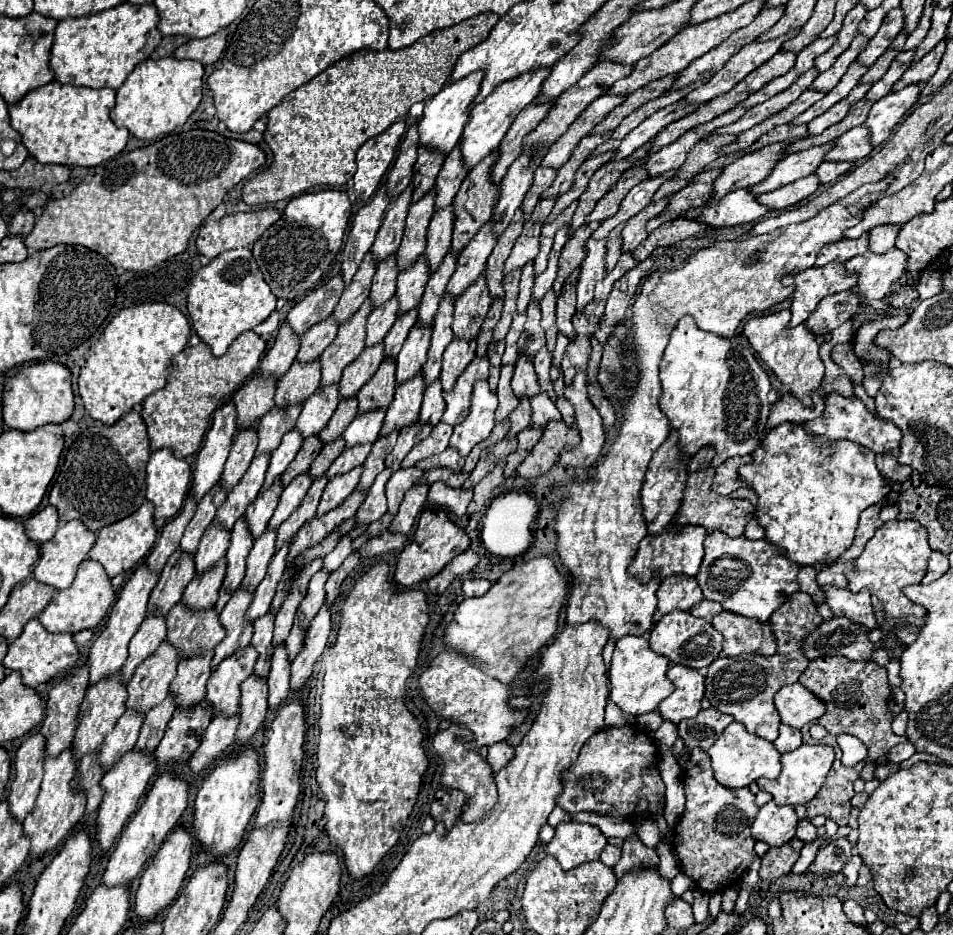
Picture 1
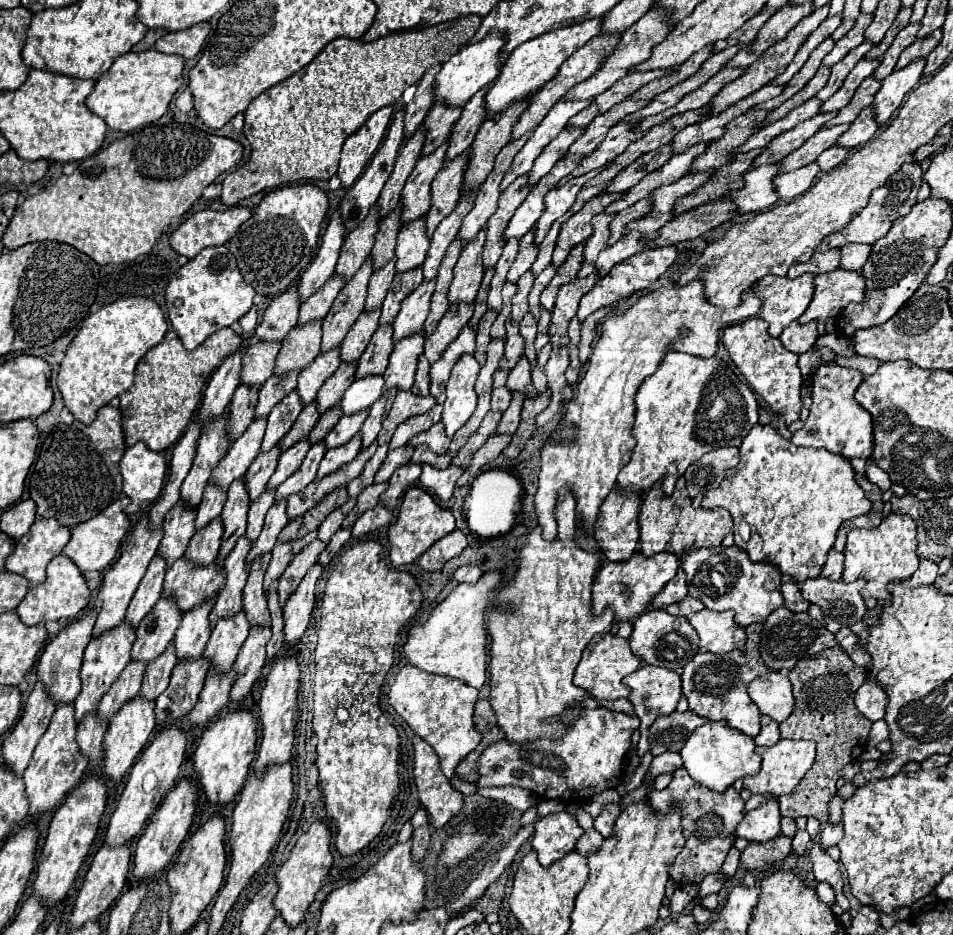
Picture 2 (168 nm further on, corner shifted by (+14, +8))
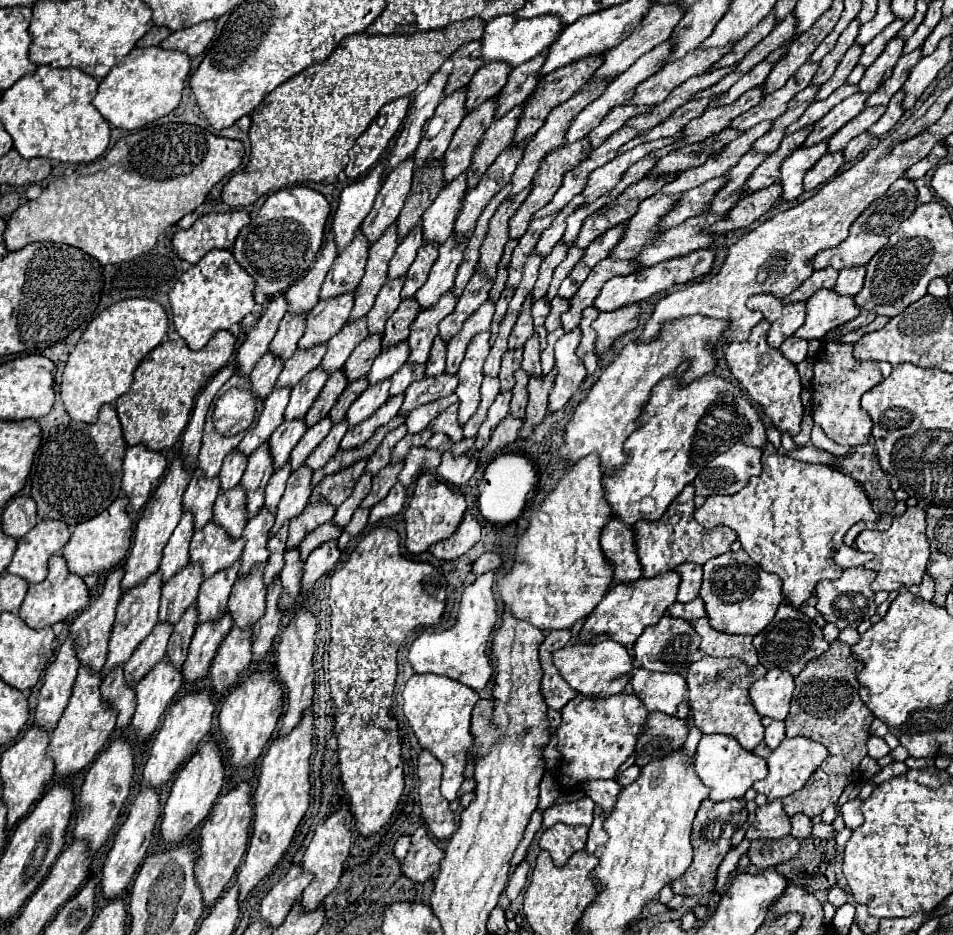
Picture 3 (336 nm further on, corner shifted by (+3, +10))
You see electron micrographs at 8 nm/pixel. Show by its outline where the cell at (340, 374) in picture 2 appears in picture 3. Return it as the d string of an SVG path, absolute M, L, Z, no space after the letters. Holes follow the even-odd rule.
M368 335L368 337L352 351L352 355L348 357L348 361L346 361L346 365L344 365L344 373L346 373L348 381L354 381L356 377L360 377L360 375L364 377L364 375L368 373L372 361L374 361L374 357L376 357L376 353L380 353L380 349L382 349L380 341L382 341L382 335Z

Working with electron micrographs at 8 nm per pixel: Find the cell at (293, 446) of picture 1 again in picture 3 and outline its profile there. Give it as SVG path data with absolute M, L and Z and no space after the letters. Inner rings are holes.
M322 365L314 367L306 377L302 377L298 381L298 385L292 387L292 395L290 395L290 403L286 407L284 419L288 419L288 421L304 419L306 411L310 409L310 405L316 401L318 393L322 391L326 379L328 379L328 373L324 373Z

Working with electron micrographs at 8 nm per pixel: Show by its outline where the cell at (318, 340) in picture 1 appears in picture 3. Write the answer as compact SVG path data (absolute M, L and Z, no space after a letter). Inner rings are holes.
M356 233L352 243L344 247L344 251L338 253L332 269L328 271L322 291L320 291L320 299L336 297L340 293L356 289L356 285L360 283L364 275L368 249L370 249L370 241L362 233Z

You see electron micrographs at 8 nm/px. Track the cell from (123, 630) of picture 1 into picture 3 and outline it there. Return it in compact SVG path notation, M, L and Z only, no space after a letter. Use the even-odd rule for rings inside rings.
M178 455L172 461L172 465L168 467L168 471L166 471L162 483L158 485L158 489L154 491L152 499L144 507L142 517L140 517L140 521L136 525L136 531L134 531L132 549L130 549L130 553L126 557L126 563L124 563L126 575L122 579L122 591L128 591L130 587L138 585L140 581L144 581L144 577L152 575L158 569L158 565L162 561L162 551L164 551L172 531L176 529L176 525L182 517L182 493L188 487L188 481L190 481L192 473L194 473L194 469L190 467L190 471L188 471L188 467L184 467L184 459Z

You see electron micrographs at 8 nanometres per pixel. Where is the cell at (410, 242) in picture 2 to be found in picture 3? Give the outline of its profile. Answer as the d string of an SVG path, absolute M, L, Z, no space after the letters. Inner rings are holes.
M466 173L458 175L452 183L446 185L446 189L440 191L432 207L428 207L428 213L424 213L424 243L438 241L444 243L448 235L454 231L454 221L458 213L462 211L464 195L468 191Z

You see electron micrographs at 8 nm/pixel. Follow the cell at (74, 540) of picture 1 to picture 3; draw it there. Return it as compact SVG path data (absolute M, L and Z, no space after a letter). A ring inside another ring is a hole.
M38 521L28 535L18 539L18 547L10 565L6 567L8 573L26 579L28 583L40 583L46 577L48 557L62 551L62 545L68 543L70 529L64 521Z

